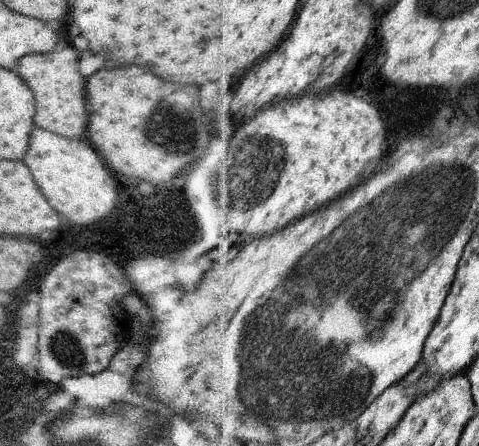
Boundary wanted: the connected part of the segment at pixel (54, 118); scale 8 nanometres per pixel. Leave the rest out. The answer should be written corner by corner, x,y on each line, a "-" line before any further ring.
73,45
56,48
41,55
30,53
22,57
13,73
17,74
34,93
36,101
33,121
35,127
59,134
68,138
85,138
89,121
86,108
86,83
79,71
79,55

